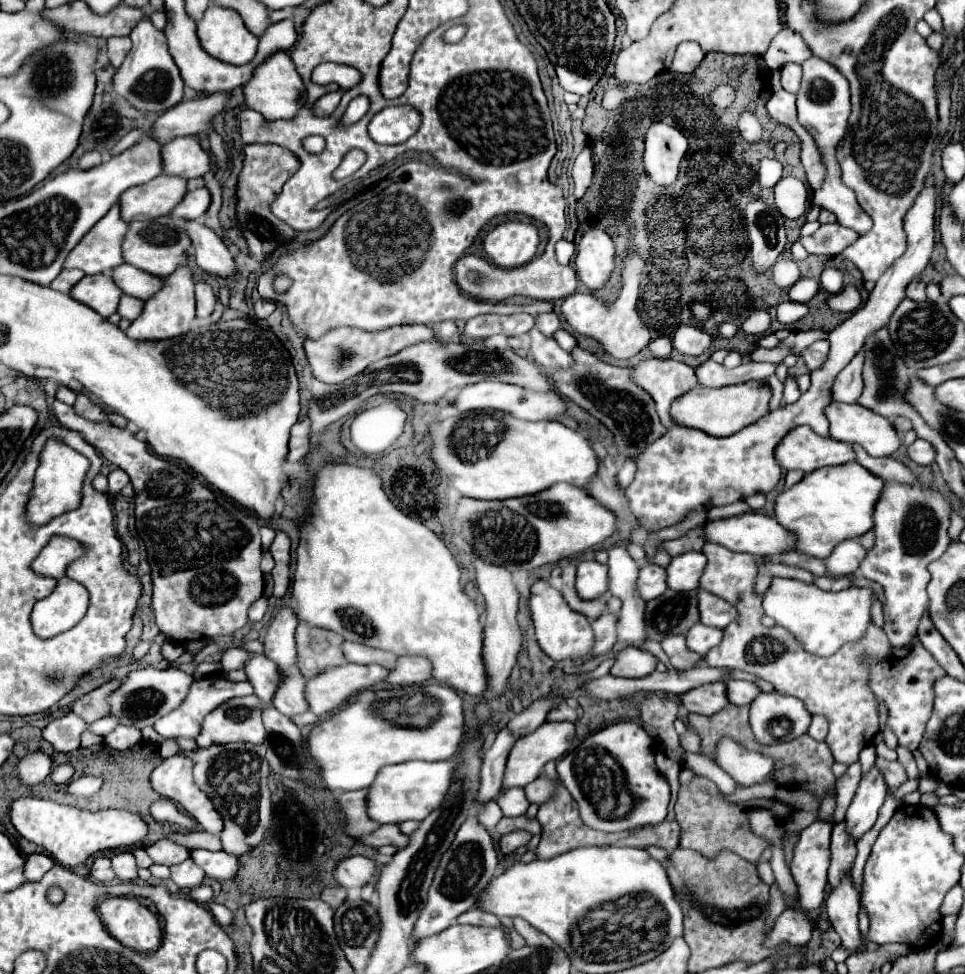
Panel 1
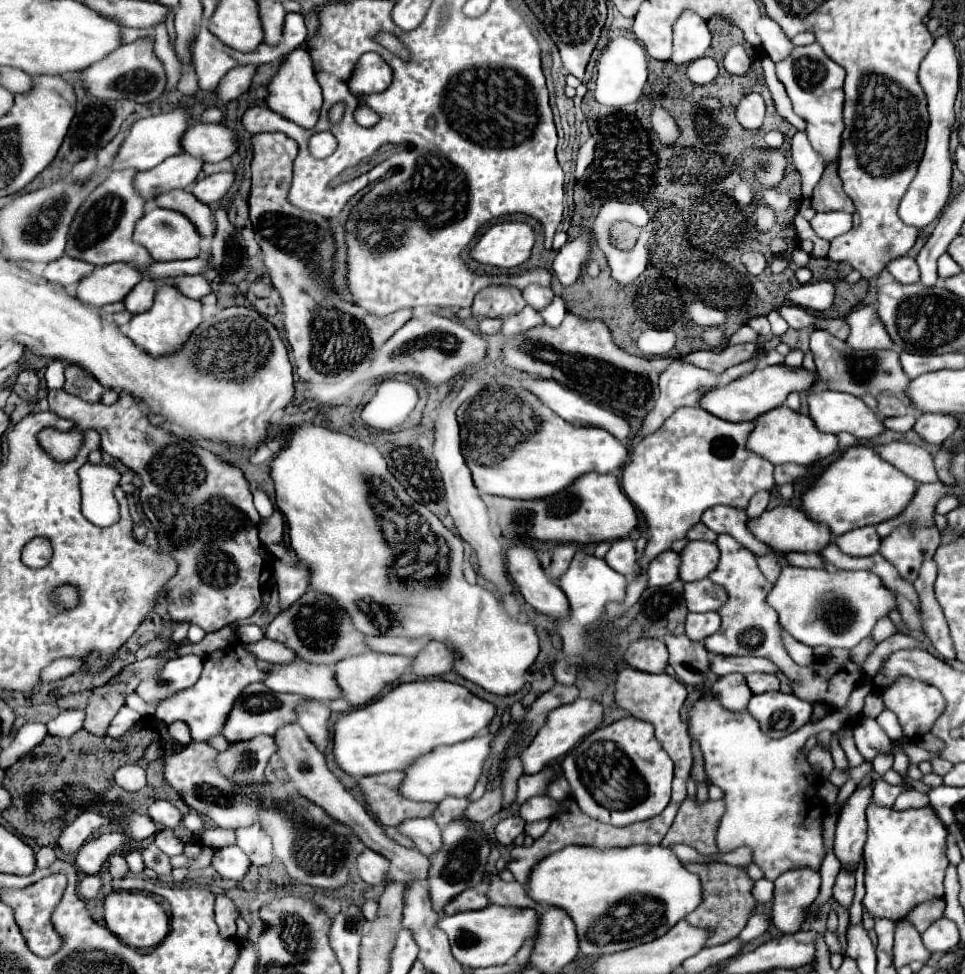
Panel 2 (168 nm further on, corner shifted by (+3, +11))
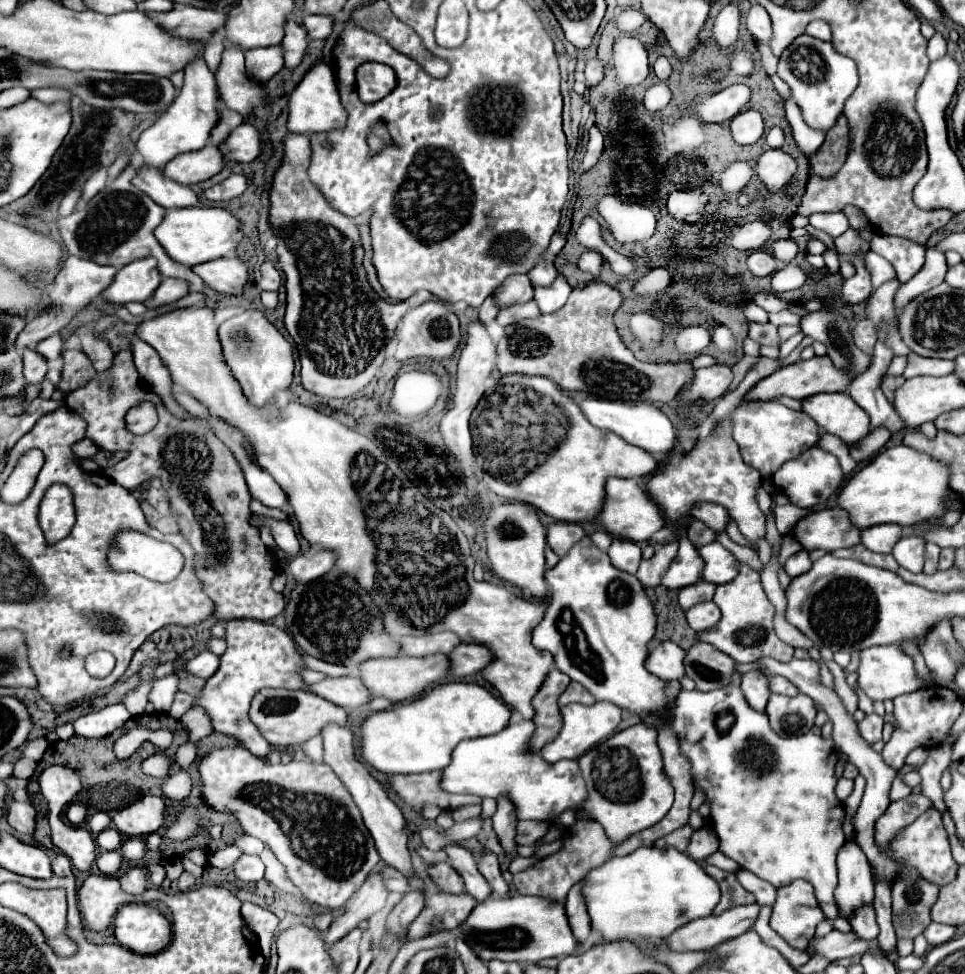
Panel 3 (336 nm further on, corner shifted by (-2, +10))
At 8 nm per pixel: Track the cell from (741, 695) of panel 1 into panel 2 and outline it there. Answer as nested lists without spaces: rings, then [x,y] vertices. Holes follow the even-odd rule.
[[[748,674],[746,684],[754,694],[760,694],[766,690],[778,690],[778,678],[774,674]]]

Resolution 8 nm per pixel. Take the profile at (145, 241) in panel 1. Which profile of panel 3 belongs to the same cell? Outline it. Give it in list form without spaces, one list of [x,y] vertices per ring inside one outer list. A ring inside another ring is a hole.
[[[185,207],[185,209],[169,209],[163,223],[155,229],[157,241],[169,253],[171,259],[183,265],[199,265],[205,261],[221,259],[233,255],[239,241],[235,235],[239,233],[239,219],[221,207]]]

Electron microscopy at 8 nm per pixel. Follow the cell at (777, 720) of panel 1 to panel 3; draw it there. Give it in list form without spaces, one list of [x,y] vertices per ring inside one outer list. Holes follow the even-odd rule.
[[[771,695],[767,703],[767,711],[771,727],[781,737],[789,735],[803,735],[815,723],[815,703],[807,695],[785,697],[785,695]]]

